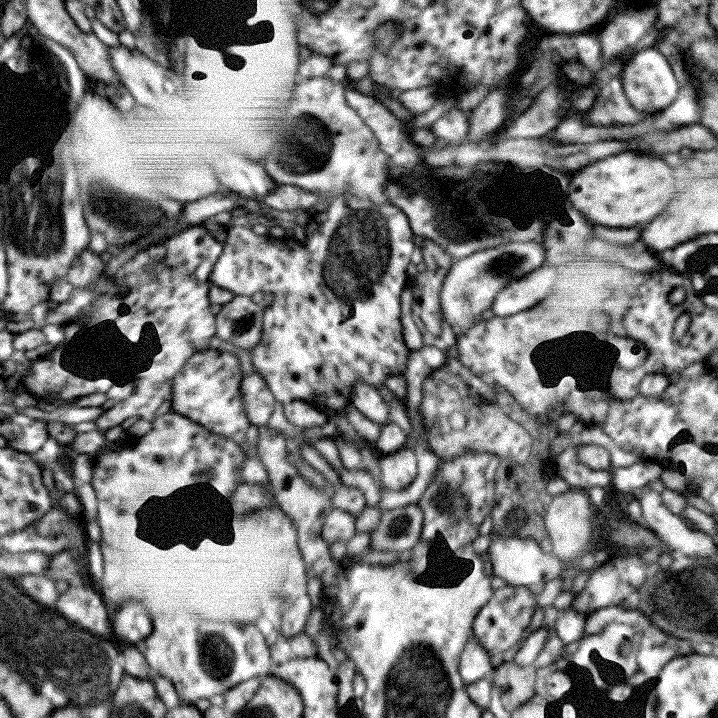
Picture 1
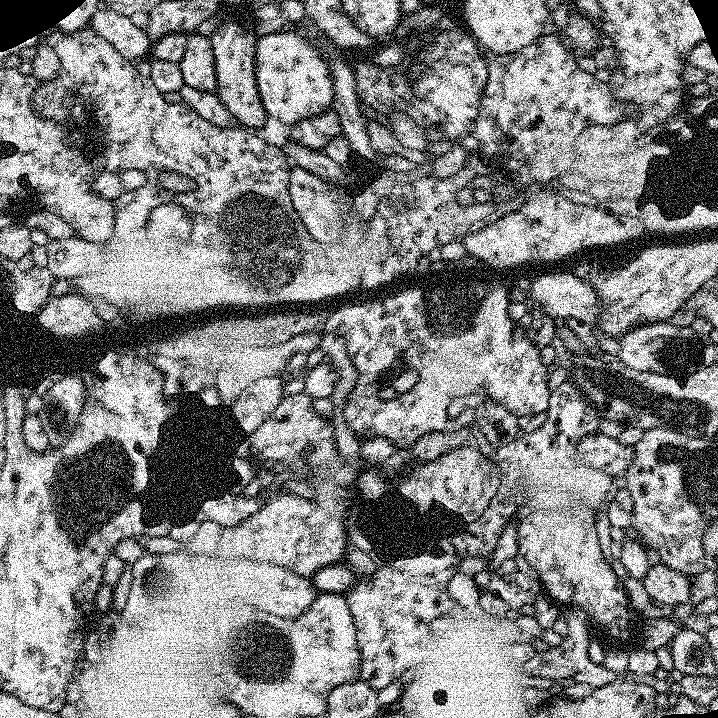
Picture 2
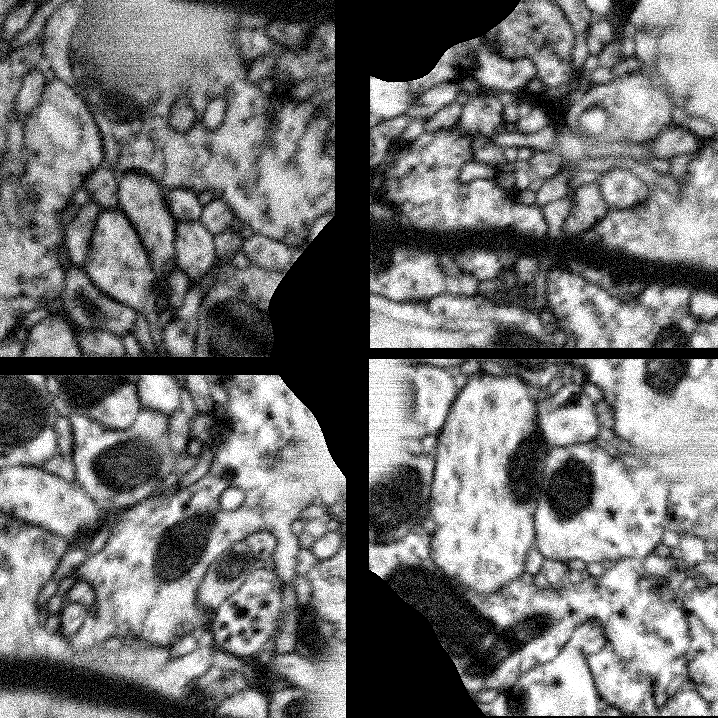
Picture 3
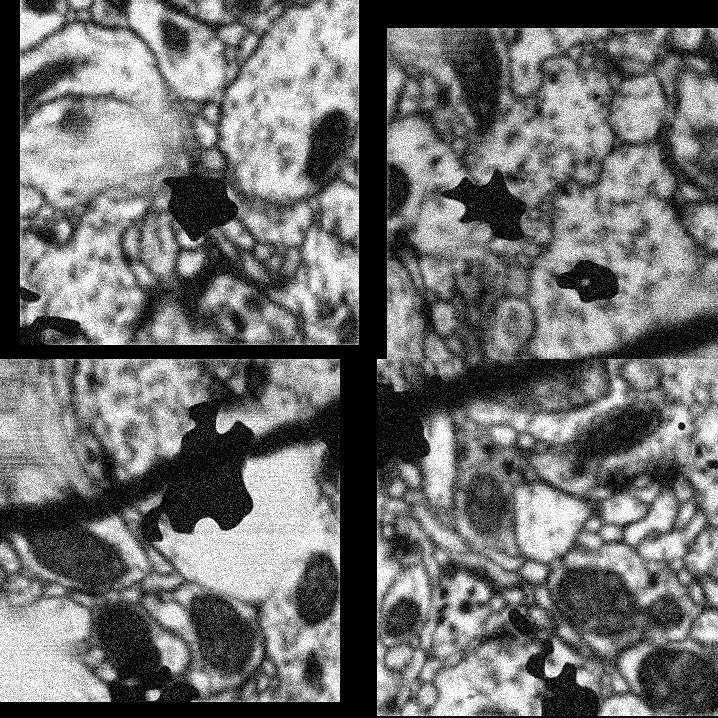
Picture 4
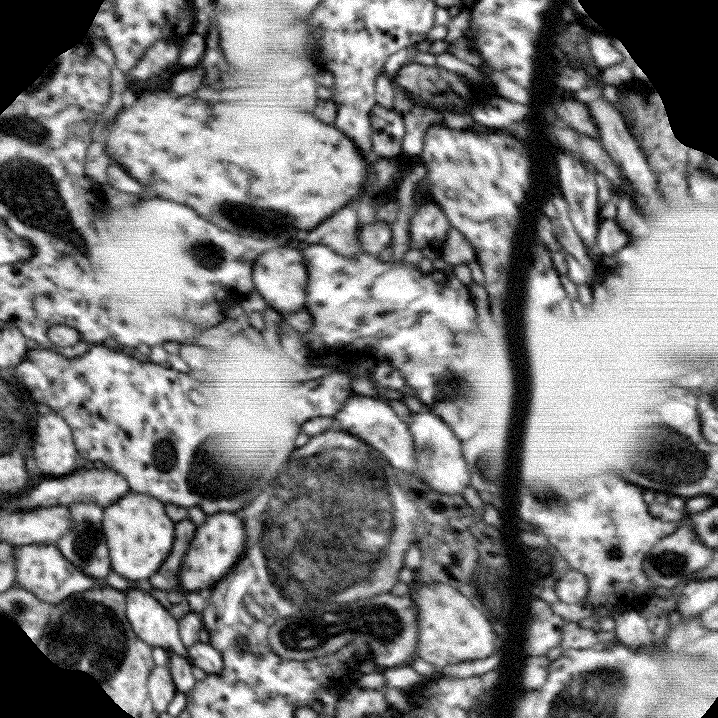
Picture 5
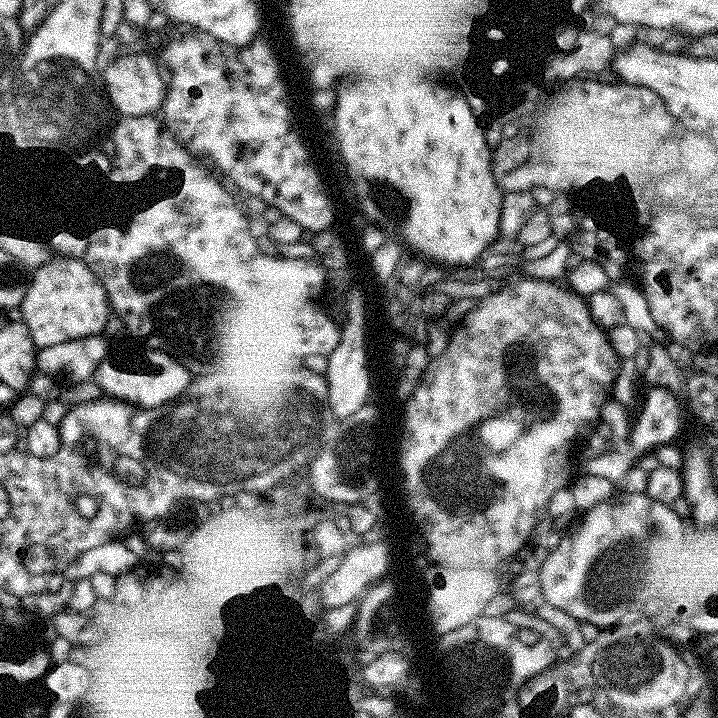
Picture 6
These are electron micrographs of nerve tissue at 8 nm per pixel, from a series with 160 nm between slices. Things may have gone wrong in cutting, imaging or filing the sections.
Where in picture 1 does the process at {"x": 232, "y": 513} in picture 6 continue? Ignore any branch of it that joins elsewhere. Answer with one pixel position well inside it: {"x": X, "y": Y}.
{"x": 569, "y": 518}

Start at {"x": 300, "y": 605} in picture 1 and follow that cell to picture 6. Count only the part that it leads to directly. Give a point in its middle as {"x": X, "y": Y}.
{"x": 492, "y": 432}

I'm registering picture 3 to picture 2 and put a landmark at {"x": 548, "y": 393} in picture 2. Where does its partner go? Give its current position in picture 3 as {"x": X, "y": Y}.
{"x": 537, "y": 306}

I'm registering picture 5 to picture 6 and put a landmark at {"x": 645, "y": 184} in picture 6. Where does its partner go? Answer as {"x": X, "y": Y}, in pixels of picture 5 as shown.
{"x": 426, "y": 3}

